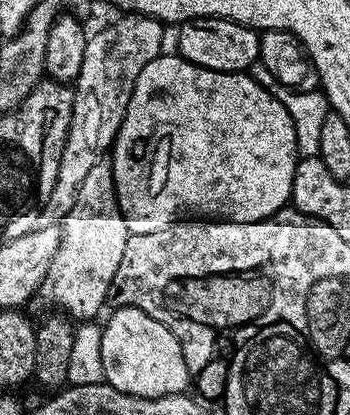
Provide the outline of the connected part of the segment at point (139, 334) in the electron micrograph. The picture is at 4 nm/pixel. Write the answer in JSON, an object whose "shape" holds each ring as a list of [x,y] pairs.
{"shape":[[[119,306],[102,326],[100,356],[104,356],[104,381],[125,394],[141,398],[163,398],[169,394],[180,394],[187,389],[192,375],[185,366],[185,358],[176,336],[152,320],[140,308]]]}

